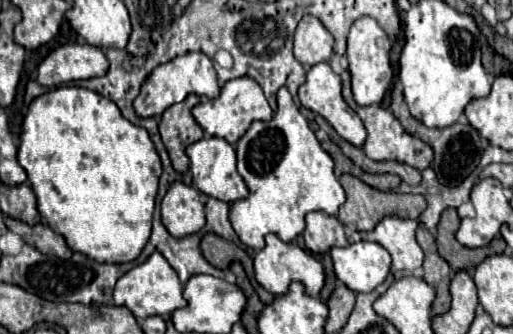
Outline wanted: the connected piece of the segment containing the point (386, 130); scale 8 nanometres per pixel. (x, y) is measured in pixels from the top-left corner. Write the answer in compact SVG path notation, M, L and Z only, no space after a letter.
M345 70L341 74L343 78L343 98L345 102L359 114L359 118L363 120L365 128L367 128L367 140L363 144L363 150L365 154L371 158L371 160L397 160L397 162L403 162L403 164L409 164L417 170L425 170L431 166L433 162L433 148L429 144L425 144L423 140L419 140L417 136L411 136L409 132L405 132L405 128L399 124L399 120L393 116L391 110L387 108L381 108L379 104L371 104L371 106L359 106L355 100L353 100L353 94L351 94L351 80L349 80L349 72Z

